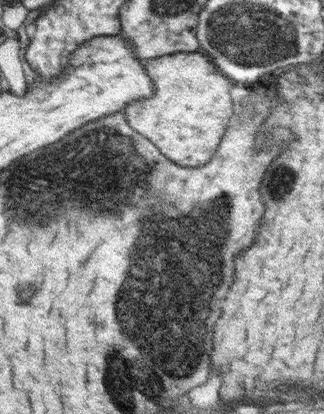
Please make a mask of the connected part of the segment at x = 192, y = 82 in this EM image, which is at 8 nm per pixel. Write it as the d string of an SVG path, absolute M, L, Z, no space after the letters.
M201 50L178 52L144 62L146 73L154 86L154 97L129 101L124 109L126 121L148 138L170 161L182 167L198 167L210 161L234 116L230 88L235 82L220 73L212 59Z

